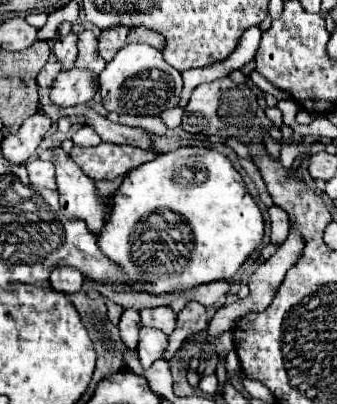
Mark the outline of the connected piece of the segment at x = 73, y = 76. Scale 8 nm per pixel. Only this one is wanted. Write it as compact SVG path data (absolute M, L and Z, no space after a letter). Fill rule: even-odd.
M74 67L70 71L62 71L58 79L54 79L50 87L50 99L58 107L74 107L88 103L96 91L98 85L92 81L90 71Z

